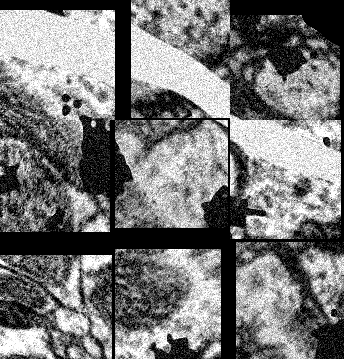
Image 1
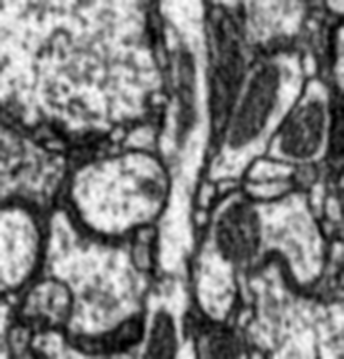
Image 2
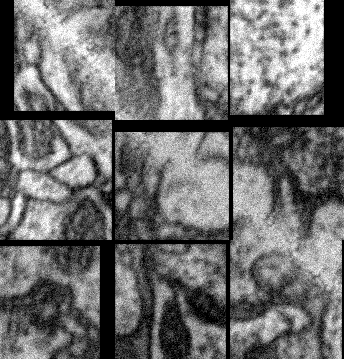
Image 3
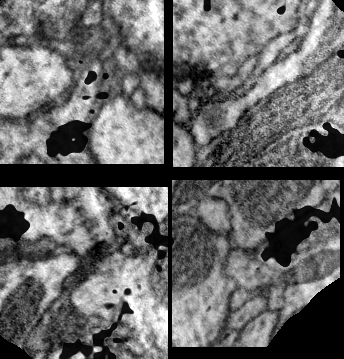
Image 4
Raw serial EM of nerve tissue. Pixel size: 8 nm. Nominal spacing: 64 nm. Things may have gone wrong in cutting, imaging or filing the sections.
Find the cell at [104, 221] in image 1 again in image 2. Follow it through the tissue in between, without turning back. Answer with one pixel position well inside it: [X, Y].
[262, 171]

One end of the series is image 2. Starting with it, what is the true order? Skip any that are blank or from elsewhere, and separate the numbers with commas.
2, 3, 4, 1

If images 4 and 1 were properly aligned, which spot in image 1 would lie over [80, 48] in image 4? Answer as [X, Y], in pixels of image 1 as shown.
[245, 67]

